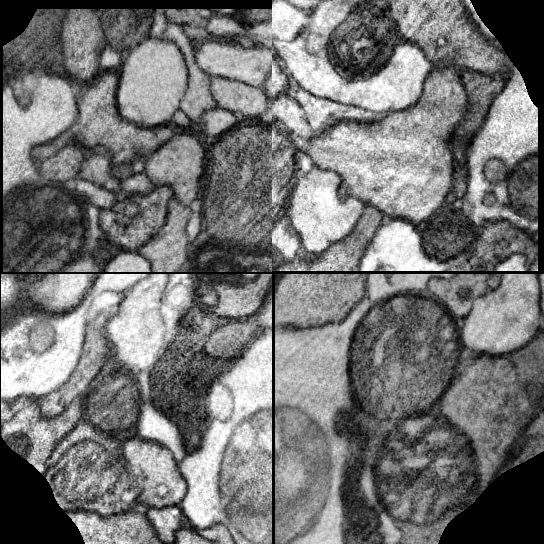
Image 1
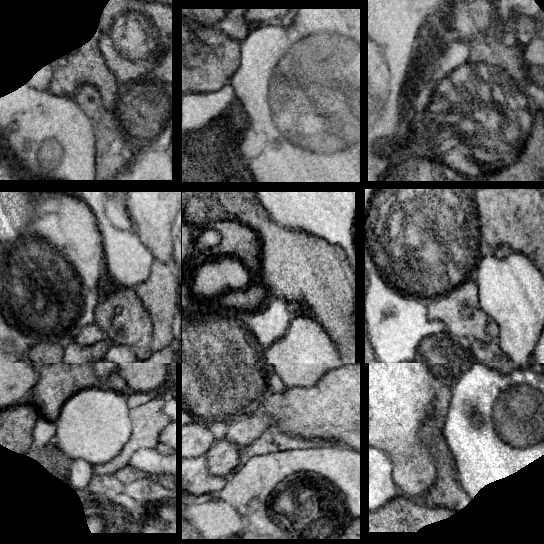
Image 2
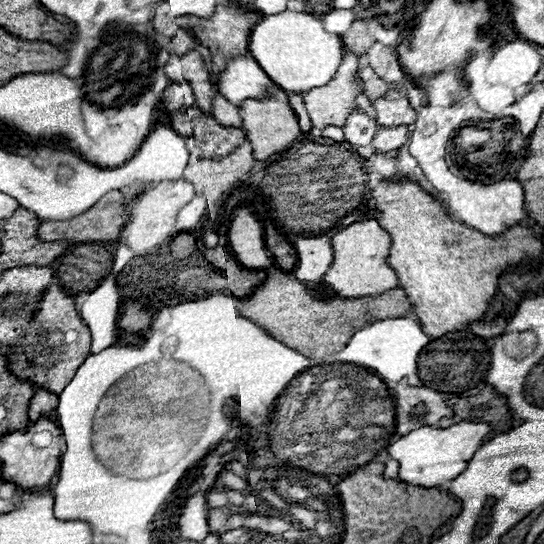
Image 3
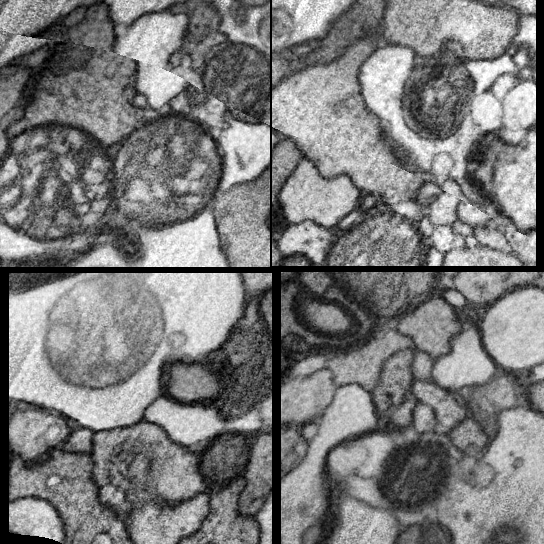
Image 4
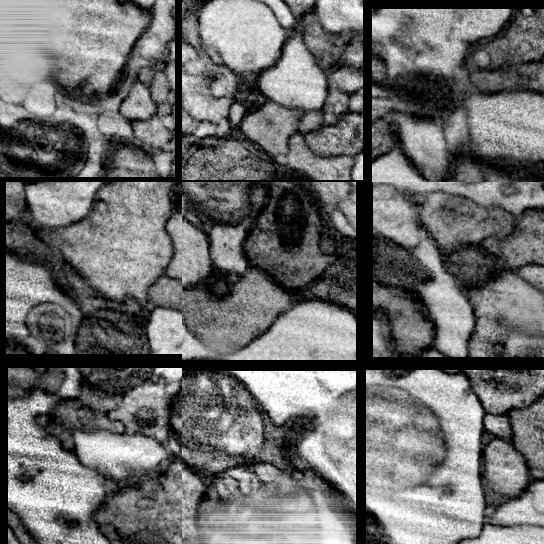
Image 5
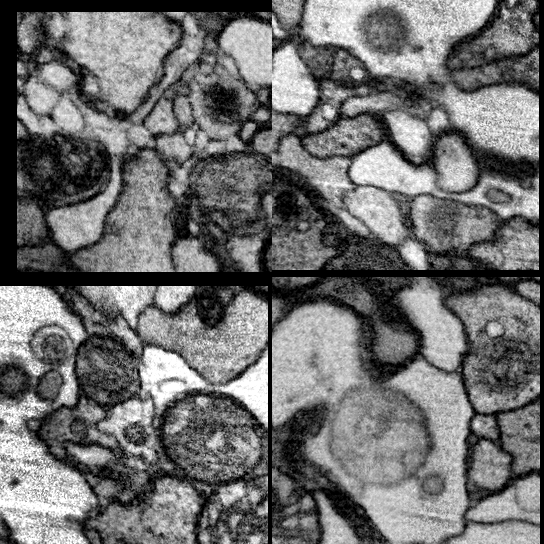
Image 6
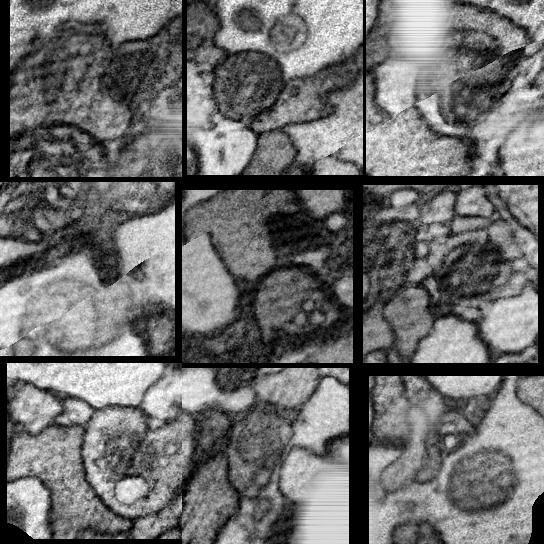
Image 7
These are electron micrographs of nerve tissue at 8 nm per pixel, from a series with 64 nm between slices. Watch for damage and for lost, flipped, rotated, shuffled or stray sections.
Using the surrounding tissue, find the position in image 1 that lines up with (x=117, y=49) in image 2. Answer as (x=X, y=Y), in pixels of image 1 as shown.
(x=70, y=453)

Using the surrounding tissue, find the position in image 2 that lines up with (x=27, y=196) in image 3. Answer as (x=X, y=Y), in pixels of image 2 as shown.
(x=47, y=107)

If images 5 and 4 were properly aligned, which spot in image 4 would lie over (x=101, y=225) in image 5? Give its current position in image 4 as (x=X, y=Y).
(x=347, y=109)

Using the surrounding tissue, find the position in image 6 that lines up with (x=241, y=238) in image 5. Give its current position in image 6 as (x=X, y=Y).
(x=257, y=251)

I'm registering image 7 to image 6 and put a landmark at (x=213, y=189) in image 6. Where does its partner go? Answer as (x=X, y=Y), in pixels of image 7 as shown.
(x=385, y=237)

